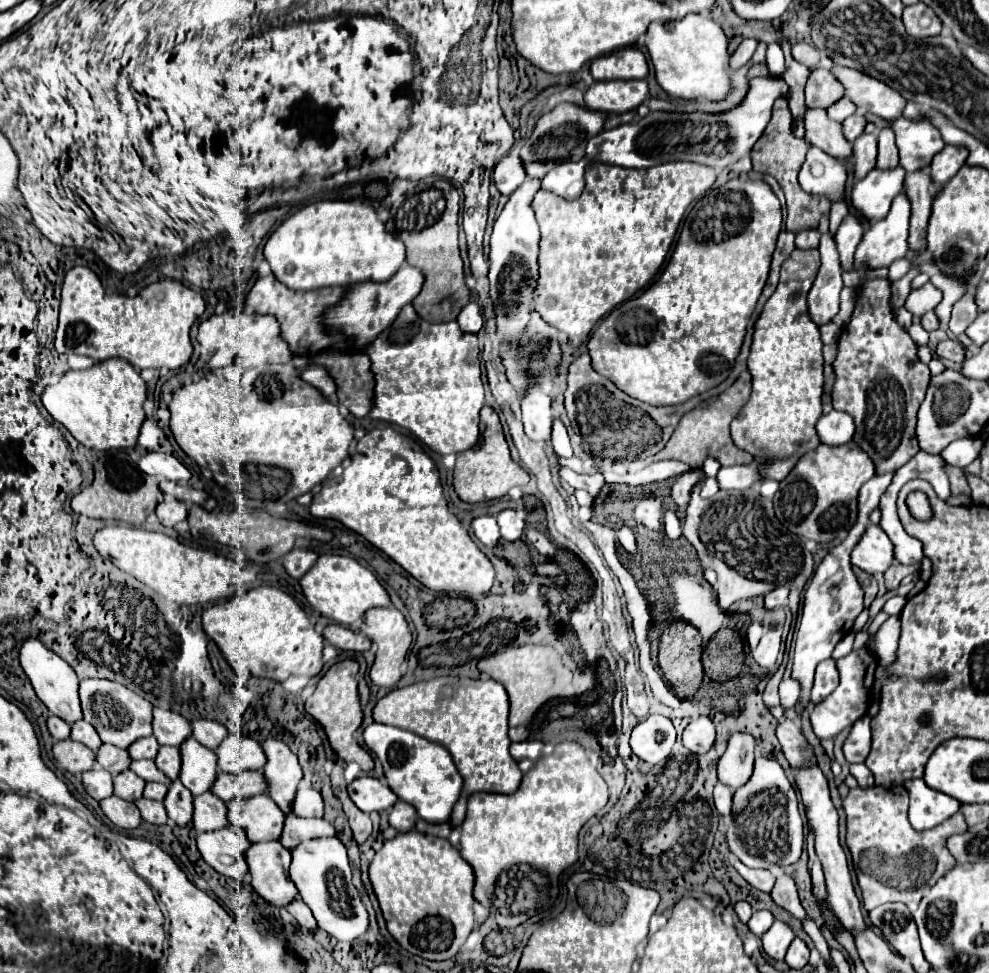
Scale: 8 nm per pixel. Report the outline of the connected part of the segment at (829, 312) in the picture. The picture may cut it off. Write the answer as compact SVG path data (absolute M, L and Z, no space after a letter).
M831 234L821 236L819 254L821 254L821 268L807 296L809 316L817 326L829 322L839 312L839 292L843 288L839 254L835 252L835 242Z

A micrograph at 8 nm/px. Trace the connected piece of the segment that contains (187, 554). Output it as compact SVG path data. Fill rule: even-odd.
M107 526L95 534L93 544L101 556L109 554L117 568L125 570L127 574L153 588L157 594L177 604L213 602L235 594L233 578L241 570L235 560L217 556L207 550L185 546L169 536L133 526Z

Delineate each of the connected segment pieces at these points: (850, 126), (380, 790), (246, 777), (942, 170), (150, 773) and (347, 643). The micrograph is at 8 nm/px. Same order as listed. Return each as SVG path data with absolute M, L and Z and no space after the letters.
M853 114L853 116L849 116L849 118L843 122L843 136L845 136L845 140L847 140L847 142L853 142L853 140L863 132L865 124L867 124L867 120L865 120L863 114Z
M373 776L355 778L347 786L347 790L349 790L351 800L363 812L373 812L373 810L381 812L381 810L391 808L397 802L395 792L389 786L385 786L381 780L373 778Z
M249 770L249 772L241 772L239 776L235 776L235 774L223 774L221 772L221 776L215 780L215 784L211 788L211 792L217 798L221 798L223 802L229 802L233 798L253 798L257 794L267 794L267 790L269 790L269 784L267 784L267 780L263 776L263 770Z
M947 144L931 162L931 182L935 184L935 188L943 188L965 164L965 160L967 160L967 148Z
M135 760L131 762L131 770L141 776L145 782L161 782L165 786L171 784L171 780L167 776L163 776L163 772L155 766L153 760Z
M329 624L325 630L323 630L323 638L341 648L341 650L353 650L353 652L365 652L371 648L371 640L345 628L345 626L339 626L339 624Z

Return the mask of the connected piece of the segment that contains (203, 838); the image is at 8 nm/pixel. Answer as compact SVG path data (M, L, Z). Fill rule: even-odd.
M237 826L203 832L197 836L197 848L203 860L219 874L243 880L247 874L247 850L251 842Z

